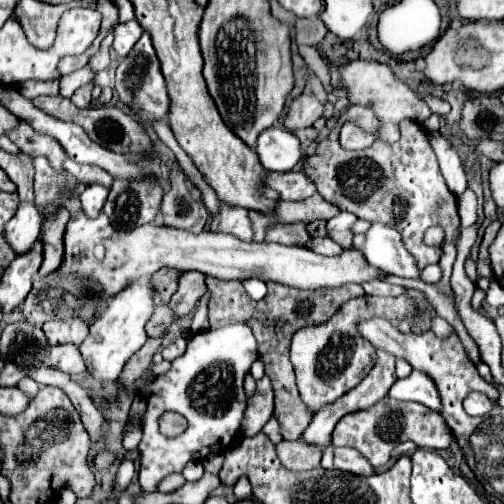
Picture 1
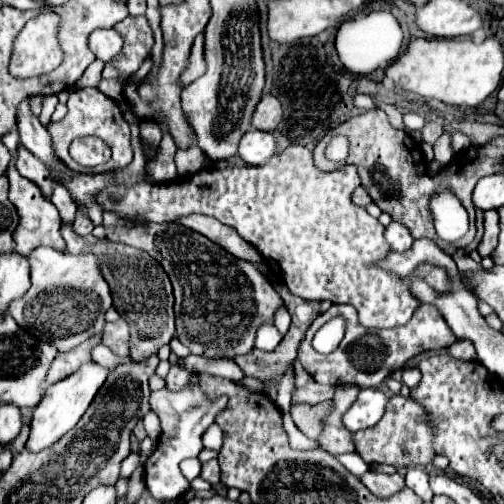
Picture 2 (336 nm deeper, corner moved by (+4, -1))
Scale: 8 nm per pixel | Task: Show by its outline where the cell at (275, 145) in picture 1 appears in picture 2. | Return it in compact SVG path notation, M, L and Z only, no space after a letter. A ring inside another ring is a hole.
M249 130L239 142L239 156L251 166L265 164L271 156L275 156L275 152L277 152L277 142L271 132Z

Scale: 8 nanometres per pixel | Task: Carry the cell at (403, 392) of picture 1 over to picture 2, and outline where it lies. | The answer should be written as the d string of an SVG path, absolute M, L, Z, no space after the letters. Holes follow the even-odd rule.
M365 388L359 392L353 406L343 416L343 424L349 432L373 428L385 414L389 394L379 388Z

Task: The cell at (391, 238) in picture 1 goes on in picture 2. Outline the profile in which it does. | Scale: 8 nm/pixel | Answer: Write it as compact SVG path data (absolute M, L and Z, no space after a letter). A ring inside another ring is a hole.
M393 222L385 228L385 240L391 252L405 252L413 244L413 238L407 232L407 228L403 228L403 224L393 224Z

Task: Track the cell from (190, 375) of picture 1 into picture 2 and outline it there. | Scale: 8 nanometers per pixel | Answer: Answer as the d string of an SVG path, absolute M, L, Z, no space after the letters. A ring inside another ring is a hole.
M191 374L191 382L187 388L171 392L167 388L151 392L151 410L159 416L161 420L161 436L159 436L159 444L157 450L151 454L151 458L145 464L145 482L147 482L147 490L155 500L175 500L181 498L187 488L189 482L185 480L185 476L179 470L181 460L191 458L191 456L199 456L199 452L203 450L203 442L201 436L203 432L215 422L215 416L225 408L227 404L227 396L219 396L215 400L211 400L199 386L199 376Z

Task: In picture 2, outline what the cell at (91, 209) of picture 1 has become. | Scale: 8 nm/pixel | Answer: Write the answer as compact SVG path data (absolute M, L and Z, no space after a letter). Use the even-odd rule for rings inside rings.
M77 210L77 216L75 216L75 222L73 222L73 228L75 228L75 232L81 234L81 236L85 236L85 234L89 234L89 232L93 230L93 222L91 222L91 218L87 216L87 212Z

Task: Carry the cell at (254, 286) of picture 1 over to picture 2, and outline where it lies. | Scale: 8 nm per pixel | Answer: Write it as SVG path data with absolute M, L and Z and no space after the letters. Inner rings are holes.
M263 322L263 324L257 328L255 348L271 352L279 342L281 342L281 332L277 330L277 326L275 326L273 322Z

